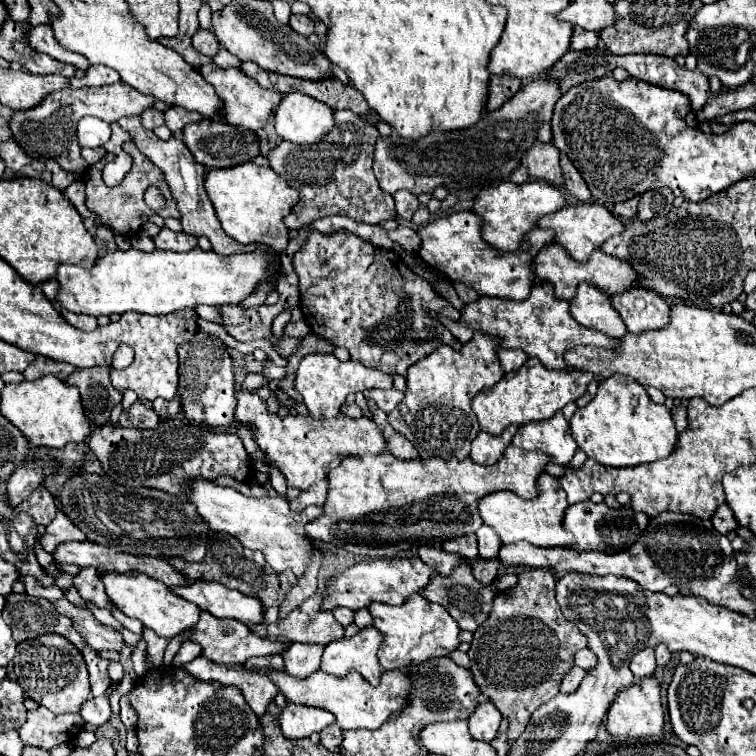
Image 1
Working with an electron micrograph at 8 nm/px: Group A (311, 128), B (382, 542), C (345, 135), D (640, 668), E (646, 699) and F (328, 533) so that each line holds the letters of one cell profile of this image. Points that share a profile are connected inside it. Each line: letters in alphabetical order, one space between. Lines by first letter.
A
B F
C
D
E

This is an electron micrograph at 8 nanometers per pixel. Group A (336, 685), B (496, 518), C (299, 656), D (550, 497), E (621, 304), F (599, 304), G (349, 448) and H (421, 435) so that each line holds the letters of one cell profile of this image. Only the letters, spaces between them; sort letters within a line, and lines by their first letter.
A
B D
C
E
F
G
H

